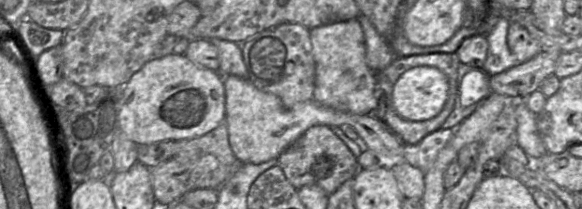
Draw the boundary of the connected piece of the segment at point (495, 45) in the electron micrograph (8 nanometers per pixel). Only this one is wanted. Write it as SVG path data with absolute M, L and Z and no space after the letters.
M500 17L498 23L486 37L488 40L488 52L482 69L489 76L501 73L519 63L516 56L510 51L507 44L507 32L510 21L506 17Z

